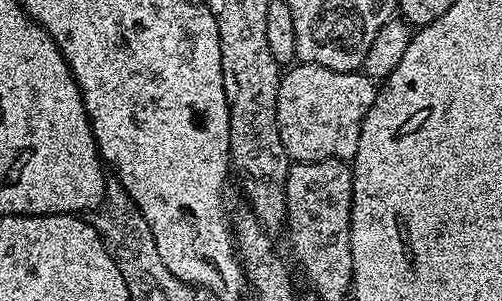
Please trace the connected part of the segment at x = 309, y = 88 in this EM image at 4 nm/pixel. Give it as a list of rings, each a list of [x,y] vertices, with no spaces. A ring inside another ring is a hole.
[[[312,62],[292,65],[280,77],[277,92],[277,124],[281,132],[281,144],[285,144],[287,155],[295,162],[354,158],[357,152],[357,140],[361,140],[361,124],[369,108],[373,108],[376,93],[376,83],[362,72],[333,72]]]

